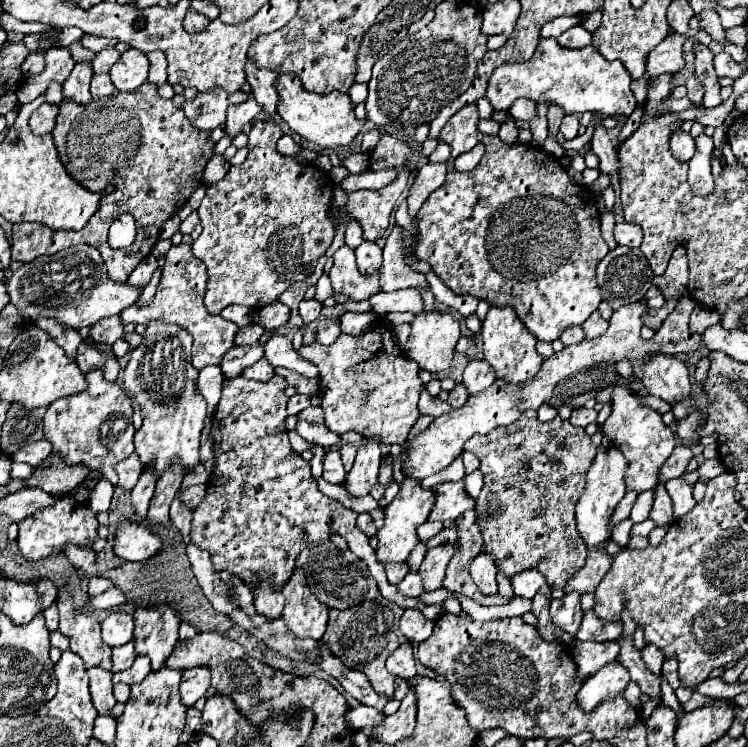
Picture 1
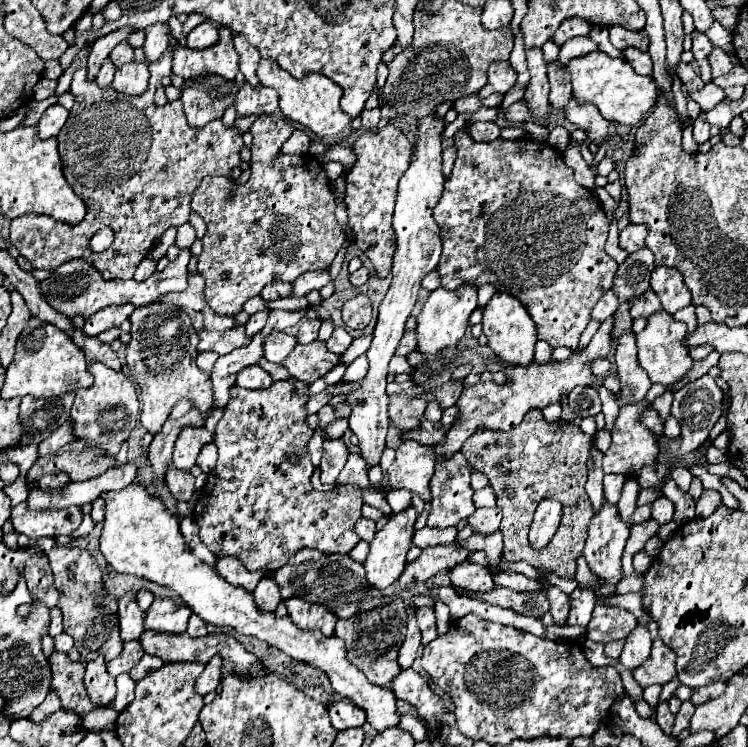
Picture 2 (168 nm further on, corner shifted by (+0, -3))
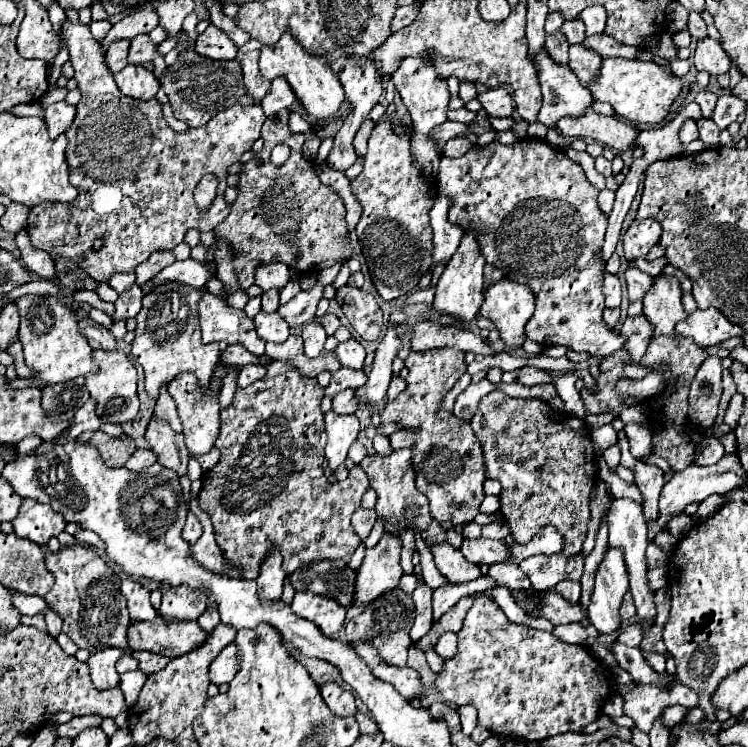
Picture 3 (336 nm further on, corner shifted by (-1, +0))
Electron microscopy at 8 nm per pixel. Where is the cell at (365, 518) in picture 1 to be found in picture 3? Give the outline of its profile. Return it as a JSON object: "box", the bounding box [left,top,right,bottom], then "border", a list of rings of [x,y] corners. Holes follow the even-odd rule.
{"box":[351,509,377,539],"border":[[[357,509],[357,511],[353,513],[353,517],[351,517],[351,525],[353,525],[353,529],[357,531],[357,535],[359,535],[361,539],[365,539],[365,537],[371,533],[371,529],[373,529],[375,519],[377,519],[375,509]]]}

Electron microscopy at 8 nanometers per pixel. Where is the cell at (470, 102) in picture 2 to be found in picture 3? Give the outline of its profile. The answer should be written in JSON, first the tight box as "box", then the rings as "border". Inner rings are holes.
{"box":[459,81,477,103],"border":[[[461,81],[461,83],[459,83],[459,97],[461,97],[465,103],[471,101],[473,97],[477,97],[475,85],[473,85],[471,81]]]}

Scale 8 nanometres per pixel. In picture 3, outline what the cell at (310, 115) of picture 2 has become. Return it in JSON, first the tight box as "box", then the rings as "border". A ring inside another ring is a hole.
{"box":[259,31,345,119],"border":[[[285,31],[281,35],[281,39],[277,41],[277,45],[267,45],[261,49],[261,57],[259,57],[259,69],[263,73],[263,77],[279,77],[283,75],[287,79],[287,83],[291,85],[293,93],[297,95],[297,99],[301,101],[303,109],[315,117],[315,119],[329,119],[329,117],[335,117],[343,99],[345,99],[345,93],[343,93],[343,87],[339,83],[339,77],[337,73],[331,69],[331,65],[327,65],[327,61],[323,61],[323,57],[315,57],[315,55],[309,55],[293,37],[289,31]]]}

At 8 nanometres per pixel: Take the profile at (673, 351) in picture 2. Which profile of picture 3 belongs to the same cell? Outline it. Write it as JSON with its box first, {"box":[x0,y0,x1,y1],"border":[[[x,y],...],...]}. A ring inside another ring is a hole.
{"box":[643,277,687,337],"border":[[[655,277],[651,291],[647,291],[643,297],[643,313],[651,323],[655,323],[653,337],[673,335],[675,325],[687,317],[681,305],[681,295],[683,291],[677,277]]]}

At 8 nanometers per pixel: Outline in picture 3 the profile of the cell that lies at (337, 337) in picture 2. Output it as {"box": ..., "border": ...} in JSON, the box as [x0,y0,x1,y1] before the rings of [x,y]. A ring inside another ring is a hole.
{"box":[335,339,365,371],"border":[[[349,339],[345,343],[341,343],[337,349],[335,349],[339,361],[343,367],[349,367],[349,369],[355,369],[355,371],[363,371],[365,367],[365,349],[359,341],[355,339]]]}

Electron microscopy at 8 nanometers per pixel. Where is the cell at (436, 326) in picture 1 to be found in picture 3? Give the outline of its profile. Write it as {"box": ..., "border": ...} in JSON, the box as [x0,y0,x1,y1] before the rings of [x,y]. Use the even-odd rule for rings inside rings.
{"box":[435,233,485,325],"border":[[[465,233],[461,239],[459,249],[453,253],[451,261],[447,263],[437,287],[435,287],[435,309],[441,313],[449,313],[461,319],[463,325],[471,323],[477,313],[479,307],[483,303],[483,267],[485,267],[485,257],[481,255],[481,247],[477,243],[475,233]]]}

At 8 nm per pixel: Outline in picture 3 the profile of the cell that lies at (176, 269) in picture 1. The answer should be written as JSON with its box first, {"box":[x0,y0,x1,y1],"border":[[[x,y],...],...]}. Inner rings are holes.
{"box":[199,293,265,355],"border":[[[205,293],[201,297],[201,301],[199,301],[199,323],[201,323],[201,329],[203,329],[203,341],[205,343],[211,343],[211,341],[217,341],[217,343],[221,343],[221,341],[223,343],[241,343],[253,355],[265,355],[265,343],[257,335],[253,319],[249,319],[245,315],[245,311],[229,307],[221,297],[217,297],[213,293]]]}

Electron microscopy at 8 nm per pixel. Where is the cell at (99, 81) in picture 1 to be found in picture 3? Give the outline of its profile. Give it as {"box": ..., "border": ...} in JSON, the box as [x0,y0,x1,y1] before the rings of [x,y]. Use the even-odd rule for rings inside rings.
{"box":[107,41,131,73],"border":[[[115,41],[107,49],[107,67],[111,73],[119,73],[127,65],[127,53],[129,53],[131,41]]]}

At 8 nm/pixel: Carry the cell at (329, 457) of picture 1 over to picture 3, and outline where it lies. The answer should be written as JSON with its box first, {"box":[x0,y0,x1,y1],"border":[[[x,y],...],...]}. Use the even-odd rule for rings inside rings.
{"box":[325,411,359,471],"border":[[[327,411],[325,429],[327,429],[325,457],[329,461],[329,467],[335,471],[347,459],[347,451],[357,439],[359,419],[355,415],[339,415],[339,413]]]}

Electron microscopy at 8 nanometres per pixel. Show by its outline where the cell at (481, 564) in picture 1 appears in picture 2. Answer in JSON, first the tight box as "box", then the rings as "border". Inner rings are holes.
{"box":[450,560,494,592],"border":[[[464,560],[462,564],[458,564],[450,570],[450,580],[452,580],[452,586],[468,588],[472,592],[494,590],[494,580],[492,580],[490,570],[482,564],[472,564],[468,560]]]}

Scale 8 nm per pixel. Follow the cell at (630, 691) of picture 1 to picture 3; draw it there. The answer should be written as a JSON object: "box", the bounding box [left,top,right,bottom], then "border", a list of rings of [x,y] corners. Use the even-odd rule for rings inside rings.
{"box":[641,623,667,655],"border":[[[655,623],[655,625],[653,625],[653,627],[643,635],[641,649],[643,649],[643,651],[657,651],[657,653],[665,655],[667,649],[665,649],[665,643],[661,641],[661,633],[663,633],[663,627]]]}

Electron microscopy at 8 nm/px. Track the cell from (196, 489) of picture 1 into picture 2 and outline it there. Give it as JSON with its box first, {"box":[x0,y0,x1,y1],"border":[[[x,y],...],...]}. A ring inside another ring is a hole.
{"box":[166,466,194,502],"border":[[[168,466],[166,484],[168,484],[172,496],[178,502],[190,502],[194,498],[194,478],[192,478],[192,474],[176,470],[174,466]]]}

